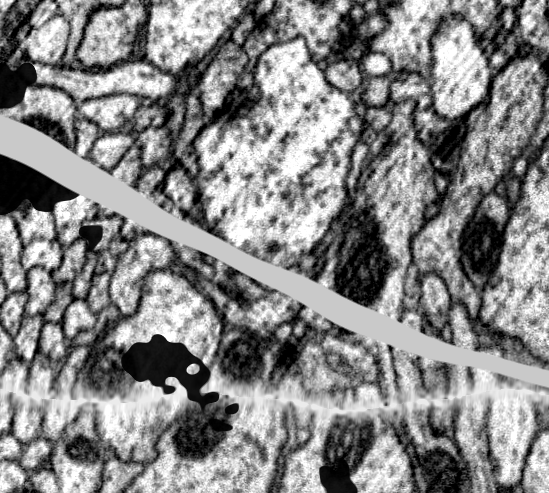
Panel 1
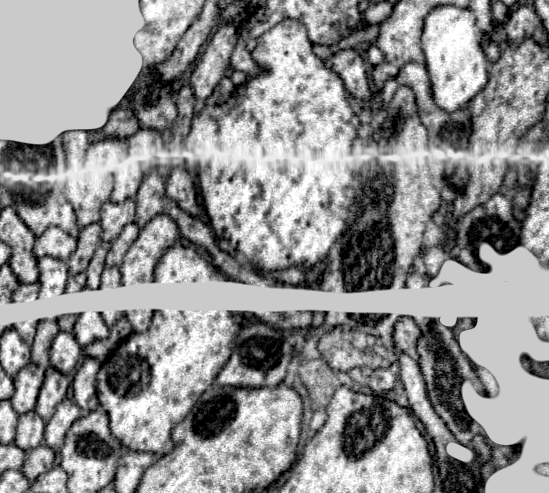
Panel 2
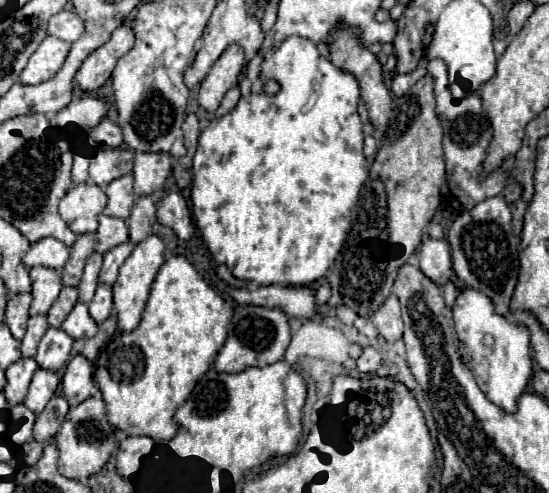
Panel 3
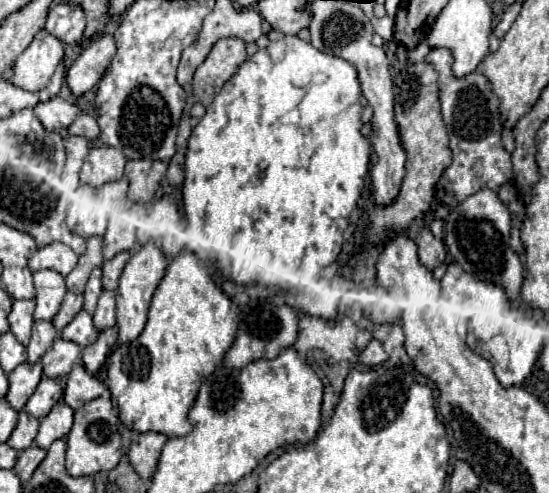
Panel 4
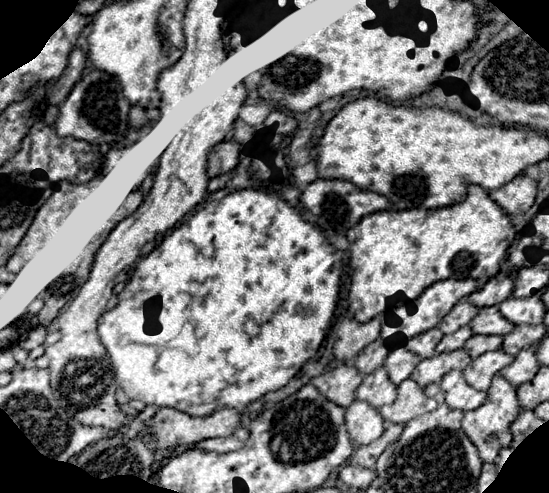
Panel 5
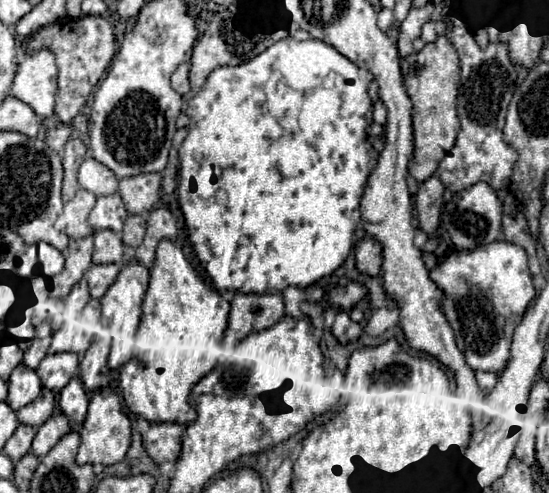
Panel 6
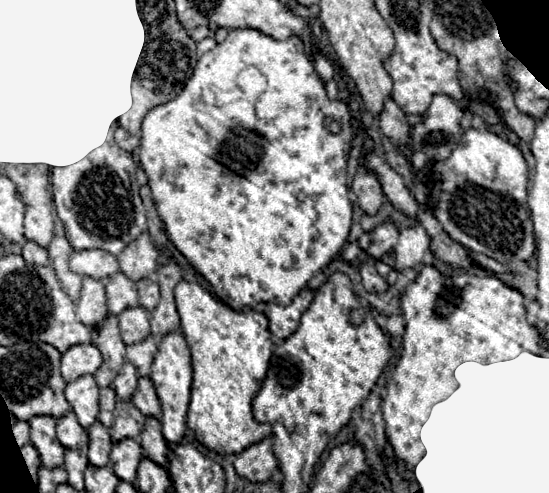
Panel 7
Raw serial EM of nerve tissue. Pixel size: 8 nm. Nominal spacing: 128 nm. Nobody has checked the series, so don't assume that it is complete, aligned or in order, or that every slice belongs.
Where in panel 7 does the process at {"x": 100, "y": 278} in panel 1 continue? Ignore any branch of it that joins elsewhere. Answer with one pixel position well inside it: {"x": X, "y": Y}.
{"x": 145, "y": 396}

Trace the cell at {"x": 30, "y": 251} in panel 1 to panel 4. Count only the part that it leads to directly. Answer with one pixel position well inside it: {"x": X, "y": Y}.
{"x": 58, "y": 257}

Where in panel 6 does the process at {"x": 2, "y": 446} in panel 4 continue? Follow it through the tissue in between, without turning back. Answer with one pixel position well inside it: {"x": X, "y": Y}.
{"x": 0, "y": 466}

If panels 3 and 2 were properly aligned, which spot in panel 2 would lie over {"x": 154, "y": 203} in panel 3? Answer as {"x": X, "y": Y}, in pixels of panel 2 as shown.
{"x": 159, "y": 188}

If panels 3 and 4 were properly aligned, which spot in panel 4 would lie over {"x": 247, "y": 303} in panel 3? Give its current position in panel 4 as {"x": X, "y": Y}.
{"x": 253, "y": 305}

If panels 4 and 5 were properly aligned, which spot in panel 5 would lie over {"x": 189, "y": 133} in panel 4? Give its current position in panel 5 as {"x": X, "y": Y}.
{"x": 270, "y": 392}

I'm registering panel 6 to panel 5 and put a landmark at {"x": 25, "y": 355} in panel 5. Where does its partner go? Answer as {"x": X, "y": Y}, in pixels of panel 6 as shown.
{"x": 392, "y": 0}

